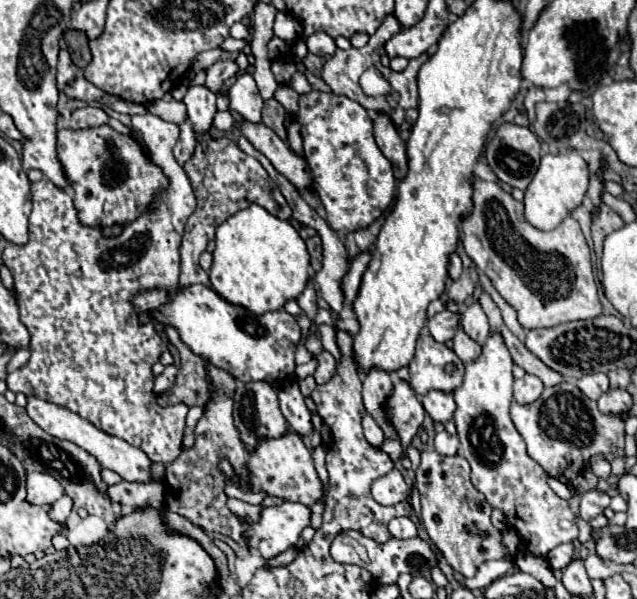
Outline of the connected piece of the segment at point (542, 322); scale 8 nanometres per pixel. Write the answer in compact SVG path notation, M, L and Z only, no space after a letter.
M473 177L471 187L473 187L473 211L461 217L461 243L465 247L465 253L477 265L477 269L491 279L499 295L517 309L519 323L525 329L555 327L567 321L593 319L603 313L597 295L597 285L593 279L591 253L581 233L581 227L579 223L575 223L573 217L565 217L553 231L541 231L527 221L523 203L515 201L511 193L503 191L497 183Z

